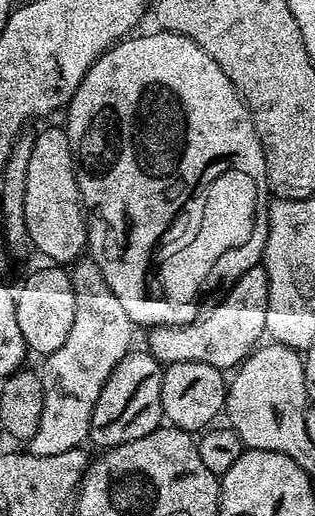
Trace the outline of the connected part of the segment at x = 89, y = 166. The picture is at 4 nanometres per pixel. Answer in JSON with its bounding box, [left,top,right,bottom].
[65,31,269,330]

